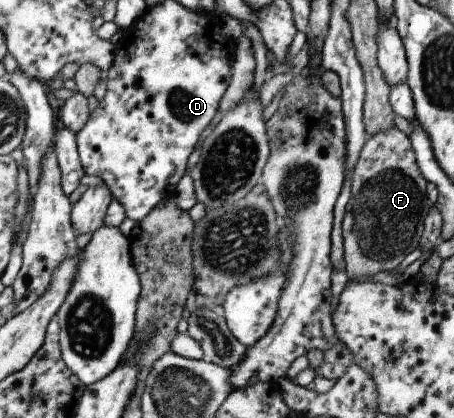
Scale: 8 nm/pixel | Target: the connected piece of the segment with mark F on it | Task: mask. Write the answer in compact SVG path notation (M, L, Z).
M389 127L370 135L355 168L352 195L343 223L349 277L395 269L417 247L431 205L425 199L425 179L405 133Z

